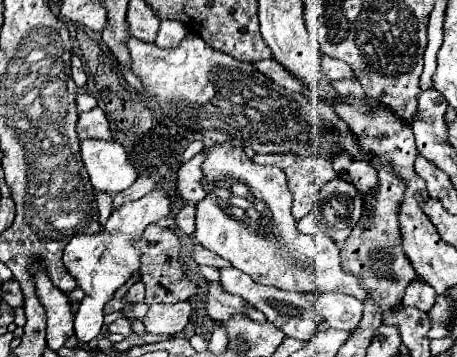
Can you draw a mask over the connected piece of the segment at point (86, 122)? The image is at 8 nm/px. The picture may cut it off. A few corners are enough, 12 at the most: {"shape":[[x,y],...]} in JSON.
{"shape":[[101,108],[79,112],[77,134],[111,140]]}

